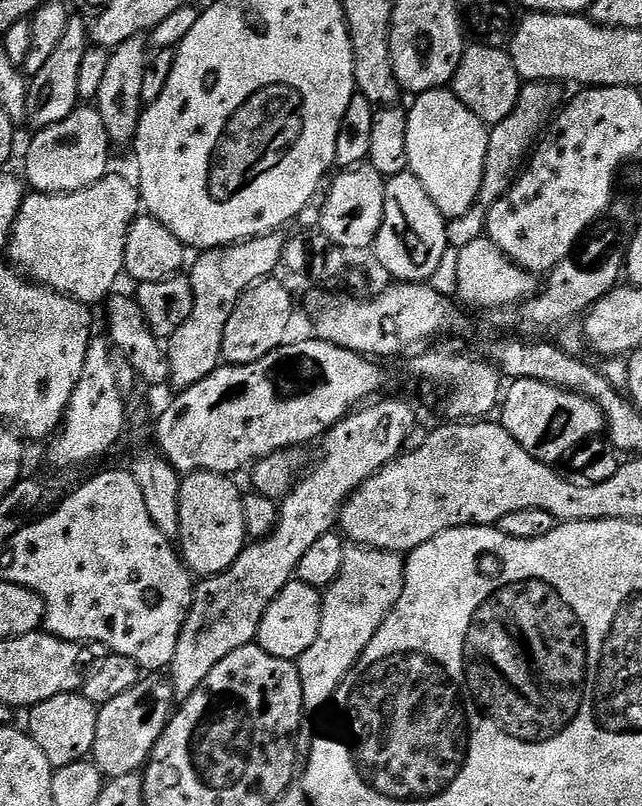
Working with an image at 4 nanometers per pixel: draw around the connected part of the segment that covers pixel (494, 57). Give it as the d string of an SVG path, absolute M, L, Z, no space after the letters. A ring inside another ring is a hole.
M474 44L465 47L450 90L482 123L491 126L502 122L502 118L506 118L506 114L514 110L521 87L522 81L518 70L514 70L512 57L505 49Z

